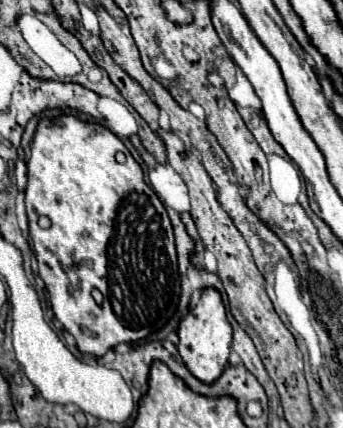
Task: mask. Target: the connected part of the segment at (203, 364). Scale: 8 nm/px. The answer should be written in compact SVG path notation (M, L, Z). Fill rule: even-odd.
M205 288L201 292L201 298L195 304L195 308L191 308L191 314L193 316L181 318L181 324L177 330L179 354L185 362L185 366L189 368L189 372L209 384L221 376L225 364L229 362L229 348L231 348L231 340L233 340L233 330L227 320L227 312L225 312L225 304L221 300L221 294L215 288Z

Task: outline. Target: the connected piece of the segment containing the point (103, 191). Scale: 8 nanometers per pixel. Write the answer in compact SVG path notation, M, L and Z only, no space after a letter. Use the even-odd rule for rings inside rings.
M71 114L41 118L27 160L25 206L39 276L45 282L51 308L63 328L75 336L81 352L99 358L115 344L145 340L151 332L163 328L175 314L181 284L171 220L159 196L145 182L141 166L109 128L83 122ZM119 150L127 156L125 164L115 162ZM39 216L47 216L51 228L43 230L37 224ZM93 288L103 292L101 306L91 296Z

